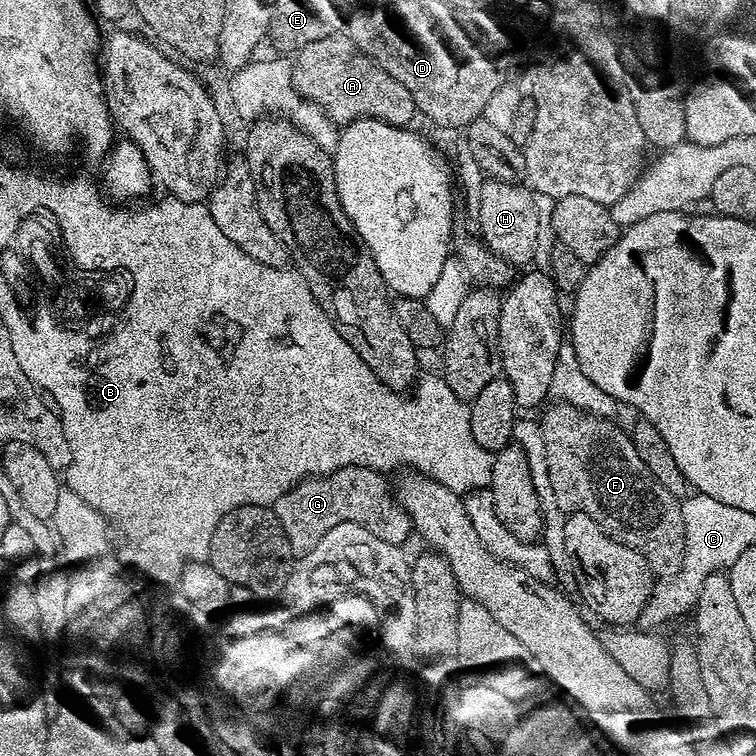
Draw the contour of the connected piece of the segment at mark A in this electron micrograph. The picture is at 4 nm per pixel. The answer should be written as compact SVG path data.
M347 35L318 38L301 52L295 53L292 65L292 85L302 98L314 102L337 126L347 126L356 120L377 120L395 128L407 128L418 116L418 109L410 90L390 78L364 53L353 46Z

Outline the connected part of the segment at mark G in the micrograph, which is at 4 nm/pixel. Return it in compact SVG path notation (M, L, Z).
M339 468L326 476L301 480L295 484L274 505L290 550L294 554L308 552L339 524L357 524L370 530L374 538L382 538L382 542L407 545L408 535L414 532L412 519L384 480L387 479L372 468Z

